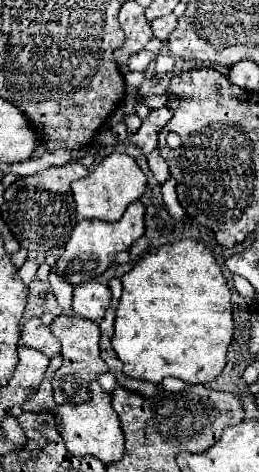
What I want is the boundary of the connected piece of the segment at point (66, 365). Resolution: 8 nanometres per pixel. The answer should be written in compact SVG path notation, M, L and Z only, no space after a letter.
M57 316L51 322L51 334L61 342L61 356L63 366L53 376L53 398L57 404L81 404L89 400L89 382L95 380L101 372L107 372L107 364L101 360L99 350L99 326L87 318L79 316Z

